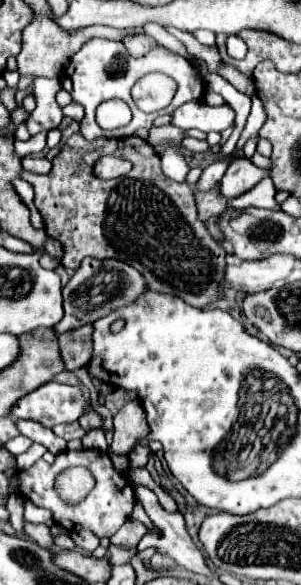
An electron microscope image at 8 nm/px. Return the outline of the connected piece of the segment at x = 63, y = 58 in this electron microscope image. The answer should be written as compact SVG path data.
M33 17L31 25L23 31L23 49L17 55L17 67L19 67L19 75L29 75L29 77L59 77L63 67L69 65L69 59L81 49L81 45L91 39L91 37L107 37L107 39L115 39L121 41L123 35L127 31L143 31L141 27L137 29L111 29L111 27L103 27L103 25L95 25L95 27L87 27L87 29L79 29L79 31L63 31L61 27L57 27L53 21L45 19L45 17Z

